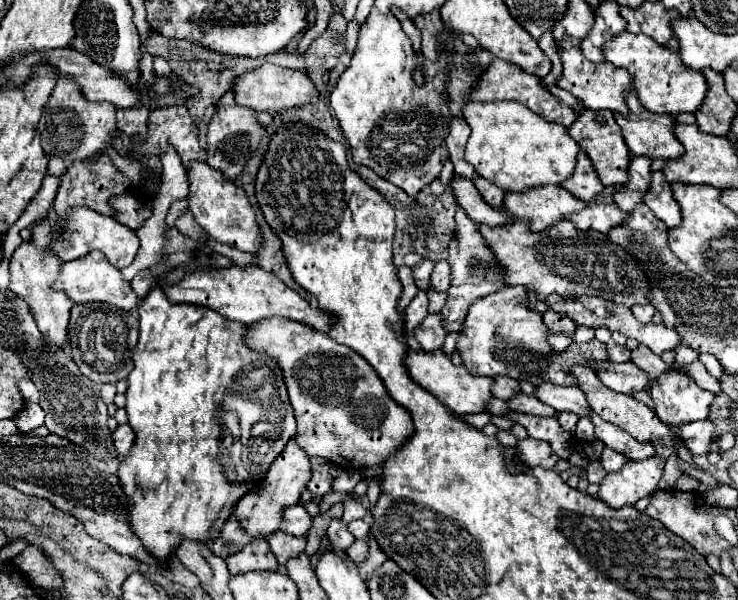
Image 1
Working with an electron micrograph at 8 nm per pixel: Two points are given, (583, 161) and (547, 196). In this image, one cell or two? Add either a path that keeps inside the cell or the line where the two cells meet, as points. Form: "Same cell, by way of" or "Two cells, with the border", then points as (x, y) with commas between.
Two cells, with the border (561, 186), (566, 191), (568, 191), (568, 193), (571, 193), (574, 197), (576, 197), (576, 199), (581, 199), (582, 201), (585, 201), (587, 204)

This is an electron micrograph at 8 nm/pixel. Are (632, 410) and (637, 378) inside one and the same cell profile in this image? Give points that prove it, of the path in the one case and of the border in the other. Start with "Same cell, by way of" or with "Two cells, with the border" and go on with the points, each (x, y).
Two cells, with the border (594, 367), (594, 373), (598, 375), (598, 379), (608, 389), (618, 393), (630, 394)

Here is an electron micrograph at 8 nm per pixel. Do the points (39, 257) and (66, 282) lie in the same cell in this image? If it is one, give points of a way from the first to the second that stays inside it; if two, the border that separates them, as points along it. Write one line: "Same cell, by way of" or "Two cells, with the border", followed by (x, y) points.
Two cells, with the border (62, 262), (53, 288), (59, 292), (64, 292), (75, 304)

